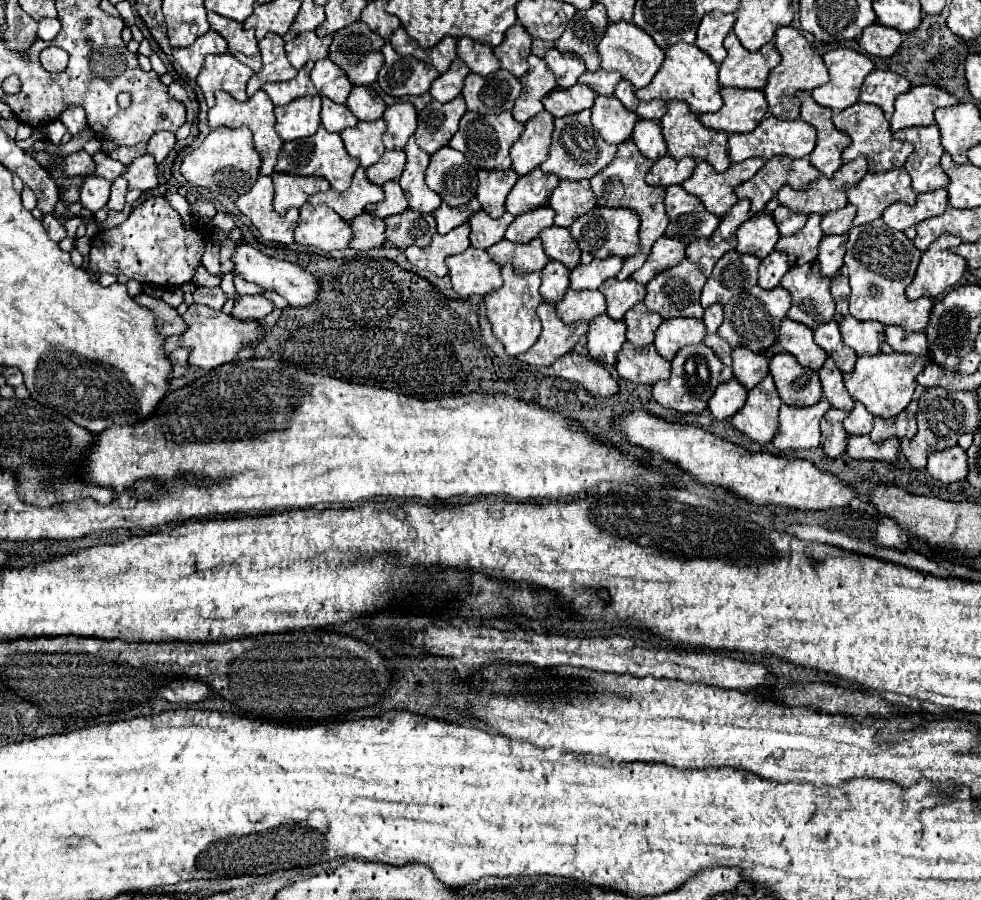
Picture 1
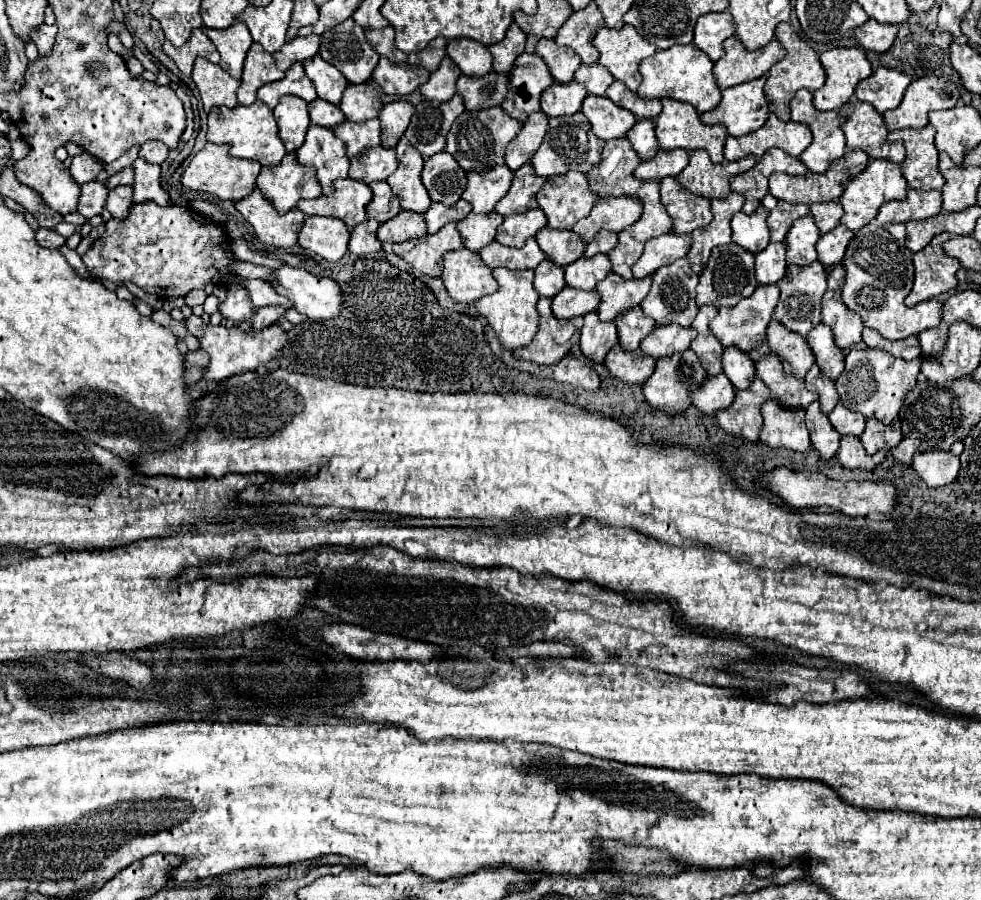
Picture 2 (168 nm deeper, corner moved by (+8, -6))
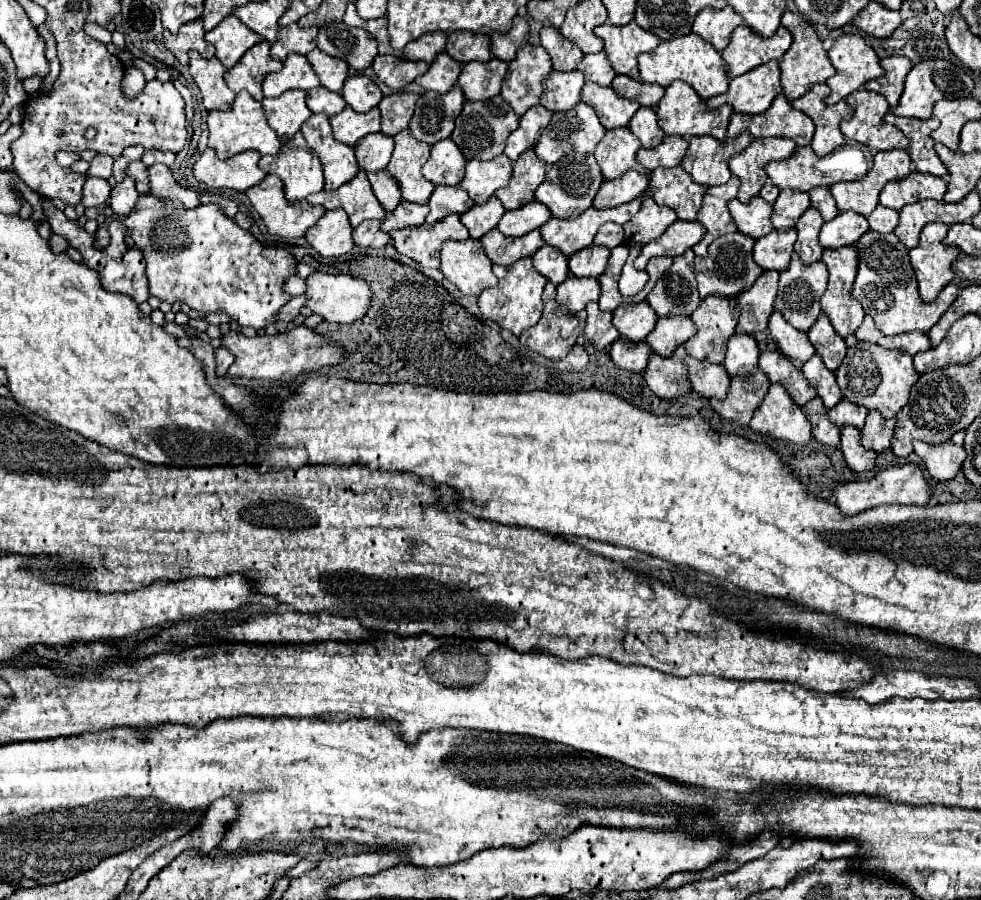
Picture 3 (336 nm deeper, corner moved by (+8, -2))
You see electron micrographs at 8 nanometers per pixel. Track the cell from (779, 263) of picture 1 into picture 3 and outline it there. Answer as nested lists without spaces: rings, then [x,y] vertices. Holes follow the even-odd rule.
[[[795,230],[789,232],[771,232],[755,242],[753,260],[763,270],[777,270],[783,272],[789,266],[789,258],[793,254],[793,244],[797,240]]]

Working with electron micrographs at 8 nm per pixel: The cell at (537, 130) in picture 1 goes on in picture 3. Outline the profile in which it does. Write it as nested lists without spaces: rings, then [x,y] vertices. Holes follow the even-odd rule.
[[[533,106],[531,110],[527,110],[521,116],[519,128],[515,132],[511,132],[505,142],[505,156],[509,156],[509,160],[517,160],[525,150],[533,148],[537,144],[541,132],[549,124],[551,116],[553,116],[553,112],[549,112],[543,106]]]

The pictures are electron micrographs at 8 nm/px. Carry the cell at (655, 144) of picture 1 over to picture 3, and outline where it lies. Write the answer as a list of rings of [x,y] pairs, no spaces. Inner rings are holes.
[[[639,108],[629,122],[629,130],[639,138],[641,148],[657,148],[665,138],[657,126],[657,114],[653,108]]]

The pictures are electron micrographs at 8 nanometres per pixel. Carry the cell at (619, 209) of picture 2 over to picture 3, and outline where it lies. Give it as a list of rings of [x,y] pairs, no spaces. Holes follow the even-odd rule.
[[[627,172],[623,174],[623,178],[617,178],[615,182],[603,182],[593,200],[593,206],[601,210],[601,208],[615,208],[627,204],[637,196],[641,196],[647,184],[649,184],[647,176],[639,172]]]

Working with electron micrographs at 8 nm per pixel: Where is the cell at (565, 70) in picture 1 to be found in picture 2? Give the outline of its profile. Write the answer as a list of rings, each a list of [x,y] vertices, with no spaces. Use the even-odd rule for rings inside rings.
[[[541,38],[537,42],[537,54],[549,66],[555,82],[561,82],[561,84],[571,82],[575,70],[581,64],[581,58],[571,48],[557,46],[553,40],[547,40],[547,38]]]

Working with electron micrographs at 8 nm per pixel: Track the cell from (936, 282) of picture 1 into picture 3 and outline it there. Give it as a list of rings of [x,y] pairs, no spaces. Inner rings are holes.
[[[927,224],[921,232],[919,246],[909,250],[911,266],[919,282],[919,296],[923,302],[933,302],[937,294],[955,278],[953,262],[961,250],[943,244],[947,230],[947,224]]]

